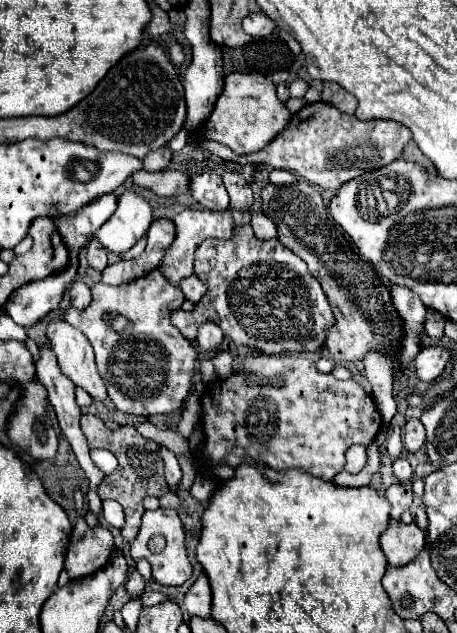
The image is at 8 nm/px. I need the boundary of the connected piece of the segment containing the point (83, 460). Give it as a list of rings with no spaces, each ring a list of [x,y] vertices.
[[[40,346],[40,358],[38,358],[34,364],[36,364],[36,376],[38,376],[38,380],[40,380],[40,382],[46,386],[46,390],[48,390],[48,400],[50,400],[50,404],[54,406],[54,412],[56,412],[56,416],[58,416],[60,430],[62,430],[62,434],[66,436],[66,440],[70,442],[70,446],[72,446],[72,450],[74,450],[74,454],[76,454],[76,458],[78,458],[78,462],[80,462],[80,466],[82,466],[82,470],[84,470],[84,474],[86,474],[86,478],[88,478],[88,482],[90,482],[90,488],[88,488],[88,504],[90,504],[90,510],[96,512],[96,514],[100,514],[102,502],[100,502],[100,498],[98,498],[98,484],[104,480],[106,474],[90,460],[90,454],[88,454],[90,448],[88,448],[88,442],[86,442],[86,438],[84,438],[84,432],[80,430],[80,414],[82,414],[82,412],[80,412],[80,408],[78,408],[76,400],[74,400],[74,390],[76,390],[76,386],[70,382],[68,376],[64,376],[64,374],[60,372],[52,348]]]

